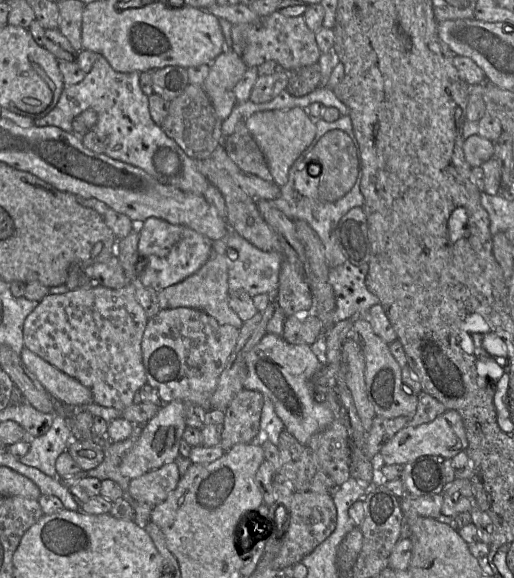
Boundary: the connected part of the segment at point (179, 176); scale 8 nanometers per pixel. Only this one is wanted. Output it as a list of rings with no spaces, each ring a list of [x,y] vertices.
[[[98,54],[92,69],[84,79],[64,87],[56,106],[34,121],[35,126],[56,126],[66,132],[73,132],[72,121],[86,109],[97,113],[93,130],[104,135],[105,154],[133,166],[139,167],[162,184],[174,186],[186,192],[203,195],[211,184],[179,145],[157,125],[149,112],[148,96],[139,82],[140,72],[118,72],[106,58]]]

